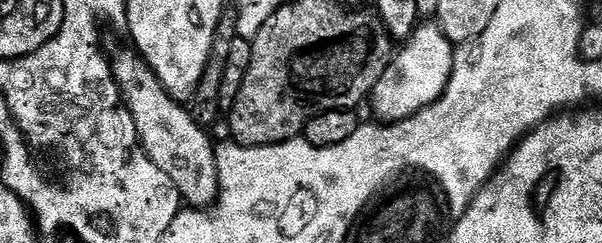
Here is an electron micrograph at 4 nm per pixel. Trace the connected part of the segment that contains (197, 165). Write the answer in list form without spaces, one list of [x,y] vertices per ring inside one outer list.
[[[131,47],[124,48],[112,61],[112,73],[120,88],[124,105],[134,118],[136,136],[144,152],[174,182],[181,201],[192,210],[208,210],[220,199],[220,175],[216,148],[209,133],[194,122],[191,111],[166,91],[164,84],[143,56]]]

